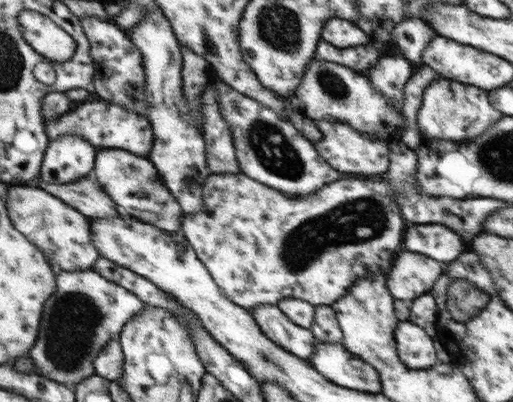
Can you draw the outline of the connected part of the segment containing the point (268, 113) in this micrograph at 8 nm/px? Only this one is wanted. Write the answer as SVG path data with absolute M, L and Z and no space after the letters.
M212 78L209 83L220 93L218 101L236 140L236 155L242 174L296 198L312 195L342 178L342 172L330 165L295 125L279 117L273 109L266 108L253 97L244 96L233 86Z

